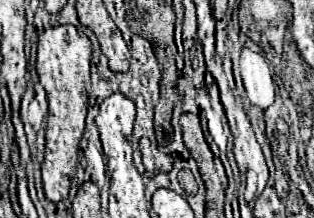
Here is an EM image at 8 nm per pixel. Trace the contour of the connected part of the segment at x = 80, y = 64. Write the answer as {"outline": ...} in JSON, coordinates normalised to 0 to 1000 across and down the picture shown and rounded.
{"outline":[[[175,119],[124,156],[118,339],[156,468],[143,743],[131,761],[131,798],[143,899],[162,927],[194,927],[213,908],[226,789],[245,761],[245,688],[264,633],[277,532],[277,450],[283,450],[277,431],[290,422],[283,303],[290,303],[290,193],[271,156],[252,156],[239,119]]]}

